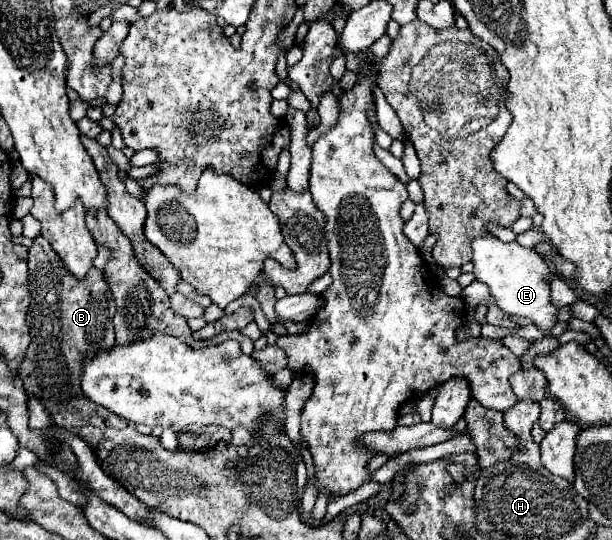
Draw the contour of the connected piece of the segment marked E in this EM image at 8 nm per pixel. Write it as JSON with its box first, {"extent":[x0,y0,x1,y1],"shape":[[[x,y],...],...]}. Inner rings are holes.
{"extent":[472,234,556,330],"shape":[[[492,234],[480,236],[472,240],[472,262],[474,262],[474,278],[484,282],[498,306],[514,316],[526,316],[534,320],[540,330],[552,328],[556,324],[556,308],[550,304],[550,284],[546,276],[550,274],[546,262],[534,250],[528,250],[516,242],[502,242]]]}

